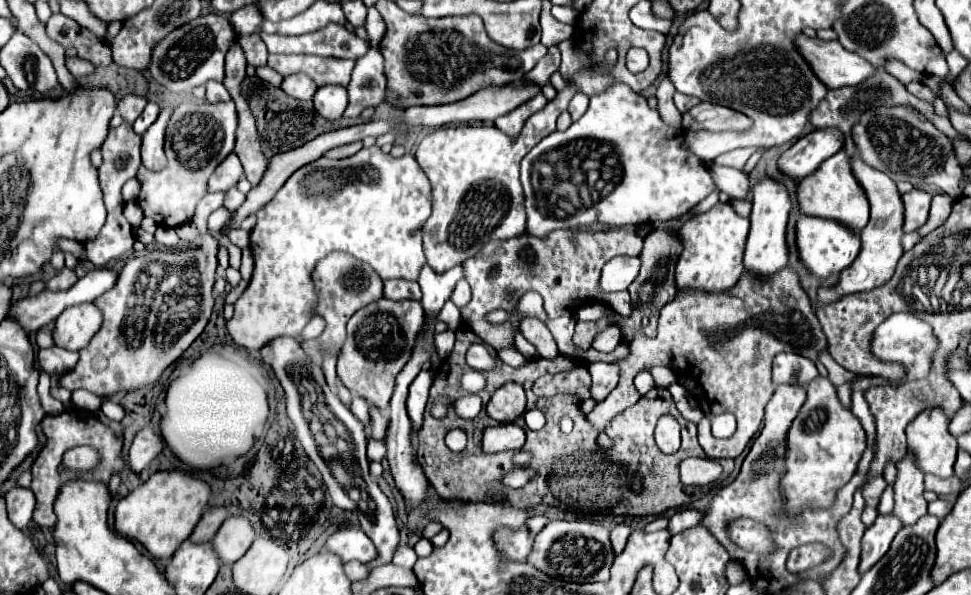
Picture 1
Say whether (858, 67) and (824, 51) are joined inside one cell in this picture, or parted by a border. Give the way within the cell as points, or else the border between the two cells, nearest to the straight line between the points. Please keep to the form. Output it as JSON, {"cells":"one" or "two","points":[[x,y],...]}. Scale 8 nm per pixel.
{"cells":"one","points":[[828,57]]}

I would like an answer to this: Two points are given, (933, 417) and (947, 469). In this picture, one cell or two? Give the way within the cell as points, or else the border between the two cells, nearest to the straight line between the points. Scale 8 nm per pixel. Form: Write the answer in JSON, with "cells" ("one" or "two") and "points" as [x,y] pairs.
{"cells":"one","points":[[941,443]]}

